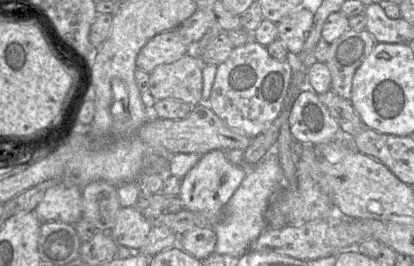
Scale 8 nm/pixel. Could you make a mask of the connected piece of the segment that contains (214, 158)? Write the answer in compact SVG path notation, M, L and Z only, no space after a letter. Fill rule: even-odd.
M213 150L202 155L199 162L181 180L179 198L185 210L204 216L219 216L245 176L241 166L227 159L226 151Z

